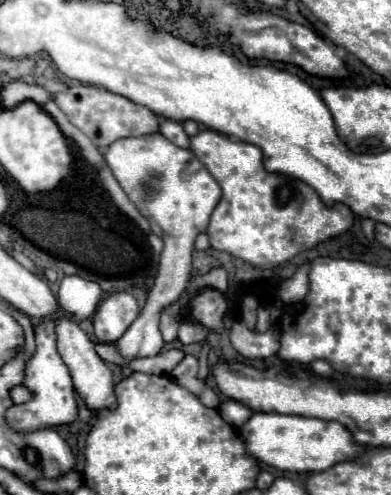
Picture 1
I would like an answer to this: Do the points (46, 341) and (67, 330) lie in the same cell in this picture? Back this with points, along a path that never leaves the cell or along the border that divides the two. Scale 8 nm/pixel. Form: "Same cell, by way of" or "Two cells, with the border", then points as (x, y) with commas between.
Two cells, with the border (54, 317), (58, 320), (56, 325), (58, 353), (60, 353), (62, 361), (70, 370), (75, 392)

